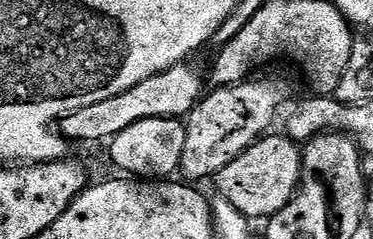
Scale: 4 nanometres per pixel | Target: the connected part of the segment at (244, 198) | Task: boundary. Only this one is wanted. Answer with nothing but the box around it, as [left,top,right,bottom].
[213,135,303,219]

